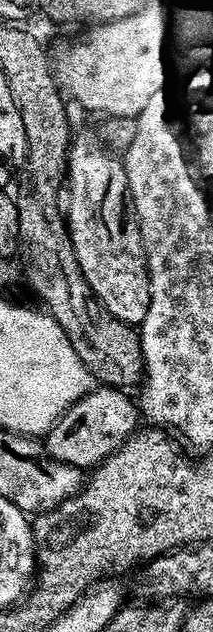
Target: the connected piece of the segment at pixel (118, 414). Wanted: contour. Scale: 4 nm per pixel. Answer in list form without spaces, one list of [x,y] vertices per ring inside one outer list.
[[[91,388],[90,392],[81,396],[46,433],[46,455],[61,464],[83,470],[93,470],[103,464],[124,441],[135,435],[139,427],[137,420],[140,420],[140,414],[135,401],[126,396],[129,395],[121,388]]]

